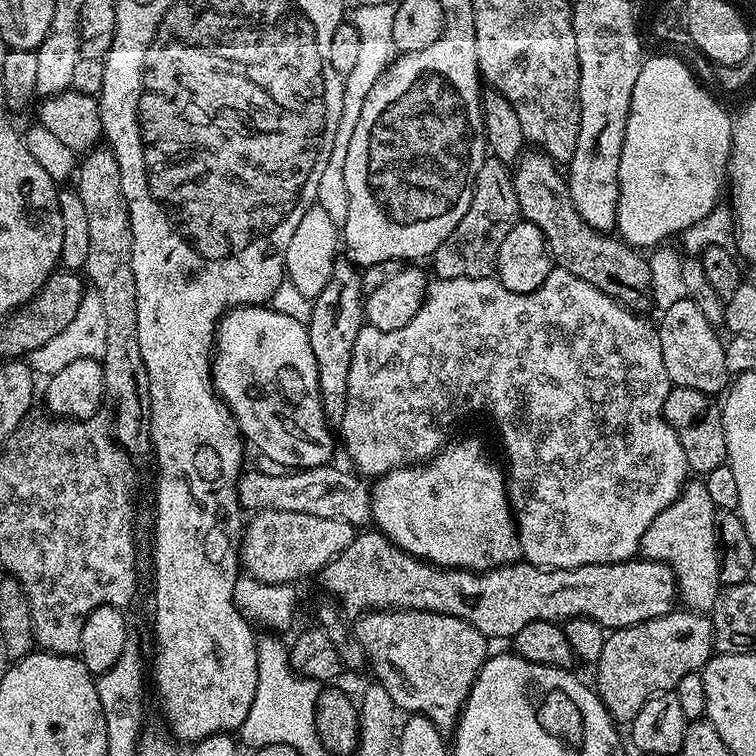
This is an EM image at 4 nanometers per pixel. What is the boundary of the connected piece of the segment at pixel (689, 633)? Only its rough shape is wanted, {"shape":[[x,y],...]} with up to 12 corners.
{"shape":[[673,610],[609,631],[594,687],[631,722],[713,655],[711,619]]}

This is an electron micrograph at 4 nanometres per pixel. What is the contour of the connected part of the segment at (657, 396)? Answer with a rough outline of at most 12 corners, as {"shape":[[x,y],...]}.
{"shape":[[553,267],[354,342],[361,477],[485,412],[523,559],[631,560],[690,476],[657,325]]}

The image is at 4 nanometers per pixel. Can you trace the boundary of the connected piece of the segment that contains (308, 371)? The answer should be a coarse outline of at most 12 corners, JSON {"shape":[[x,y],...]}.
{"shape":[[230,308],[210,371],[284,470],[333,459],[307,323]]}

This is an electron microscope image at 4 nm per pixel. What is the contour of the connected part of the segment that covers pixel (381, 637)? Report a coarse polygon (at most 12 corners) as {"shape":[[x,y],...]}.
{"shape":[[373,610],[356,636],[404,714],[455,733],[490,641],[462,618]]}

